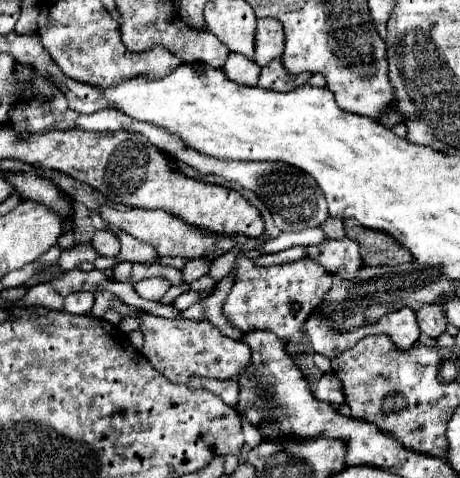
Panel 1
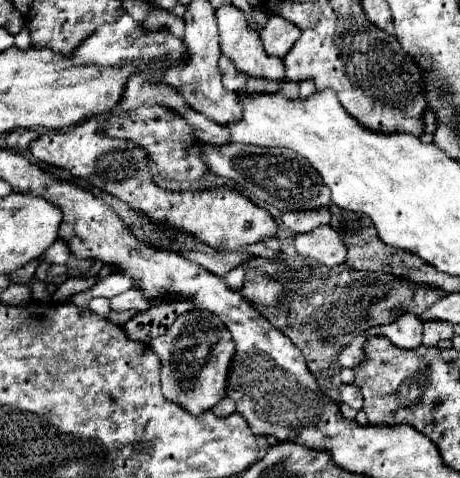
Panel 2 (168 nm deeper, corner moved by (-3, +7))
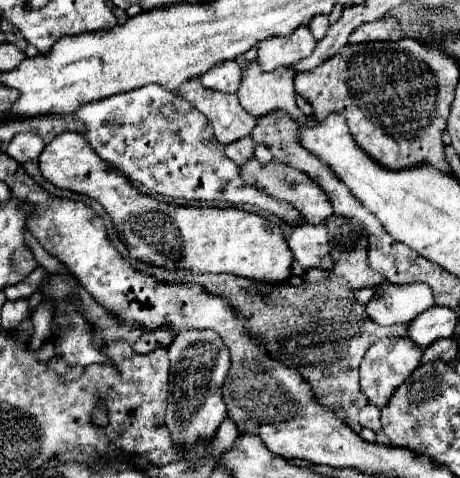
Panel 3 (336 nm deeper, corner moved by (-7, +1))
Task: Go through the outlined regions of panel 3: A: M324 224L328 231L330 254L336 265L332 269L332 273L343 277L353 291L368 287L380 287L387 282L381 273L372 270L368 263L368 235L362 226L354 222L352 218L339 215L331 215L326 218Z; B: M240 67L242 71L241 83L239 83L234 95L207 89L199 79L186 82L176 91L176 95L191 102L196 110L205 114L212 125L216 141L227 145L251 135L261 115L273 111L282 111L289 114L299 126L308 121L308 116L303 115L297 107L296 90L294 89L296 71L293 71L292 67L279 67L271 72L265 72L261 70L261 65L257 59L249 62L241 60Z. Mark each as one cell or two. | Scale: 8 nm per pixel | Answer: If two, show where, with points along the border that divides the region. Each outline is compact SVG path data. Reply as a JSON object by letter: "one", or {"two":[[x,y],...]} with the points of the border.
{"A":"one","B":{"two":[[235,93],[242,107],[248,113],[252,113],[257,119]]}}

